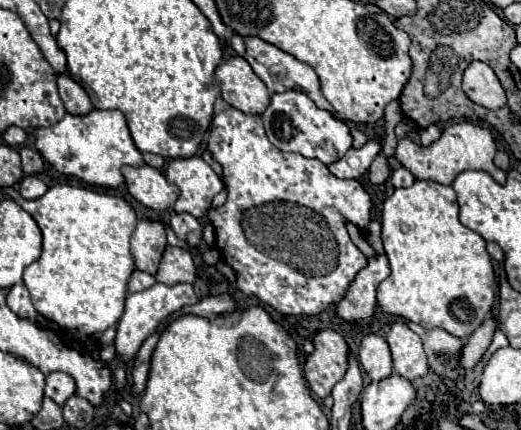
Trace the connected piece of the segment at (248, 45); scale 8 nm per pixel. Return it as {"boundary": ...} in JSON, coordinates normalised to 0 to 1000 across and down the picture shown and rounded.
{"boundary":[[[470,86],[470,137],[482,151],[482,160],[497,174],[497,184],[512,198],[516,216],[539,216],[547,207],[578,207],[582,216],[589,216],[605,235],[608,249],[643,263],[639,249],[635,249],[635,240],[620,226],[620,216],[612,207],[612,179],[608,179],[605,160],[593,156],[589,147],[582,147],[582,142],[566,137],[562,128],[539,119],[536,109],[505,95],[501,86]]]}

